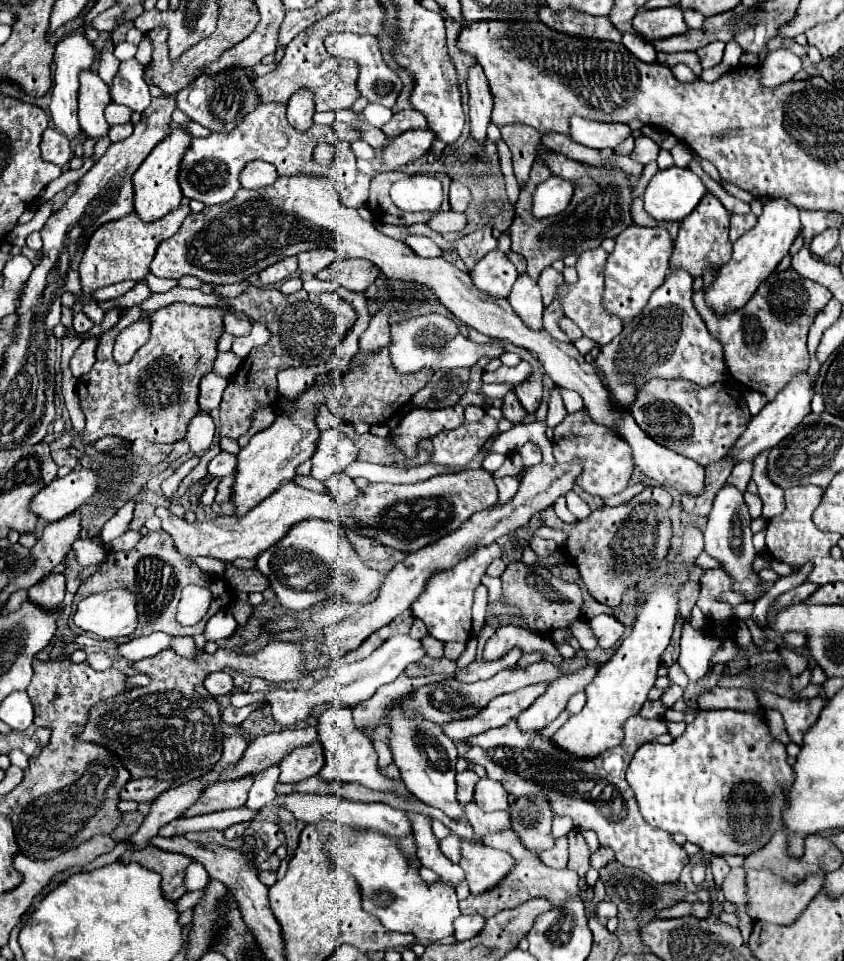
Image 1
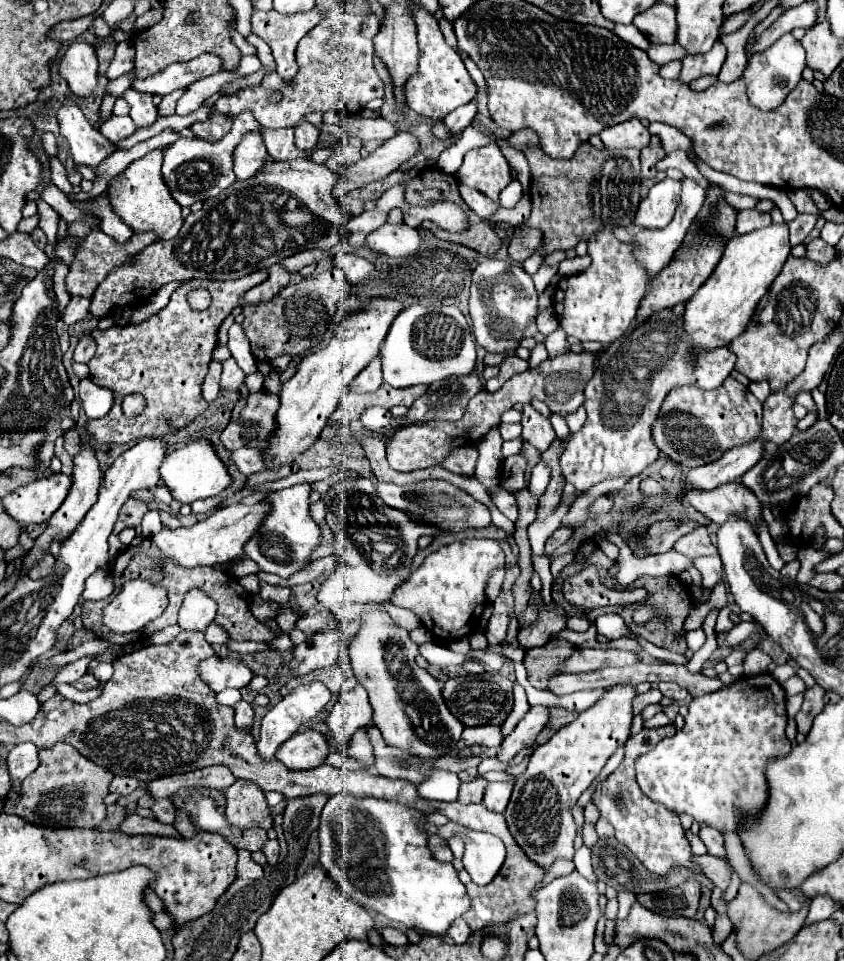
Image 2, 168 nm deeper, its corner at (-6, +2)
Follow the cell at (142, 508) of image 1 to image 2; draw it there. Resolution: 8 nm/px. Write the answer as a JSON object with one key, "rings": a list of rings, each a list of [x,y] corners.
{"rings":[[[129,499],[129,501],[123,505],[121,513],[119,513],[119,519],[117,519],[117,523],[115,523],[113,533],[117,535],[117,533],[119,533],[121,529],[125,529],[125,527],[137,527],[147,511],[149,511],[149,509],[147,509],[147,505],[145,505],[143,501],[139,501],[139,499]]]}

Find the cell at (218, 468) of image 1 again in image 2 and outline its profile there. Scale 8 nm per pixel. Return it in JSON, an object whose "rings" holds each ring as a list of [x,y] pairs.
{"rings":[[[241,447],[241,449],[233,451],[233,461],[241,469],[241,473],[245,473],[245,475],[259,473],[259,471],[265,469],[265,459],[263,459],[263,451],[261,449]]]}

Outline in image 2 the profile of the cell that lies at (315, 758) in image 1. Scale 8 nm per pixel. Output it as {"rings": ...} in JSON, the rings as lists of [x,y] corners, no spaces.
{"rings":[[[299,731],[289,741],[285,741],[275,757],[289,769],[313,769],[317,765],[323,765],[325,757],[329,753],[327,739],[319,731]]]}

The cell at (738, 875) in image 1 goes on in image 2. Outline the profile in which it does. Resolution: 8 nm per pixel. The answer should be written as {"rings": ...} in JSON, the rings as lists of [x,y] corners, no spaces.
{"rings":[[[693,855],[693,857],[691,857],[691,863],[697,865],[697,867],[701,869],[701,873],[703,873],[715,887],[719,887],[721,891],[727,889],[729,881],[731,881],[731,871],[729,871],[729,867],[725,865],[723,859],[713,857],[713,855]]]}

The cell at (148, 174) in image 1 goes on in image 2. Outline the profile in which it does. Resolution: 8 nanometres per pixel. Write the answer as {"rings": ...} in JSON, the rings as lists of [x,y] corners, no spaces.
{"rings":[[[161,149],[147,153],[145,157],[133,161],[123,173],[109,179],[107,183],[109,201],[113,207],[113,213],[133,229],[133,233],[153,231],[159,239],[167,241],[173,235],[179,233],[183,225],[181,207],[173,201],[165,181],[161,181]]]}

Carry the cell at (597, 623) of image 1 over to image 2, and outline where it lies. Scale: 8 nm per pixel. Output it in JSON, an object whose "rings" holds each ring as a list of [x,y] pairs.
{"rings":[[[607,613],[607,615],[597,617],[595,625],[597,625],[597,633],[601,633],[609,639],[619,639],[619,637],[629,635],[629,629],[627,629],[625,621],[617,613]]]}

